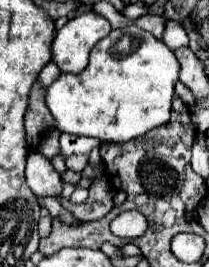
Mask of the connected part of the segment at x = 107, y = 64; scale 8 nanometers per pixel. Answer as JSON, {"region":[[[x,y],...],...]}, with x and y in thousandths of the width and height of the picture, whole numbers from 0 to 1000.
{"region":[[[622,90],[584,112],[536,112],[498,157],[440,180],[411,262],[383,277],[287,277],[287,292],[230,322],[220,397],[287,494],[584,539],[813,449],[852,285],[861,240],[833,195],[718,120]]]}

